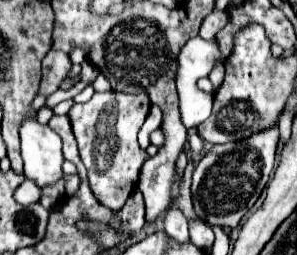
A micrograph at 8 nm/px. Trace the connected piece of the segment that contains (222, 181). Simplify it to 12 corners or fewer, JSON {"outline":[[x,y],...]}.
{"outline":[[279,130],[213,146],[195,216],[235,228],[269,180]]}

